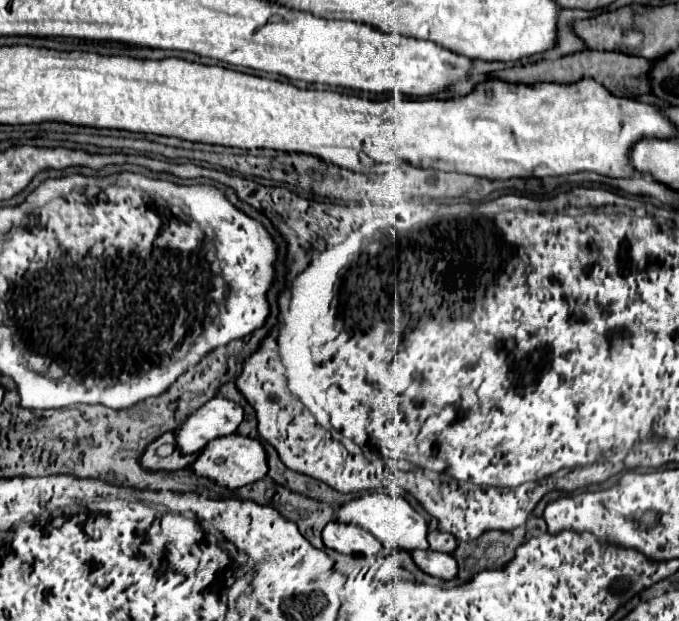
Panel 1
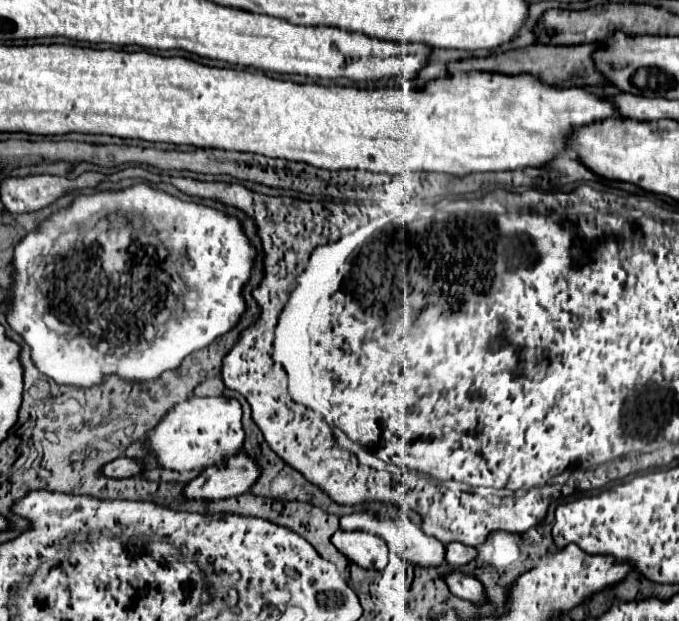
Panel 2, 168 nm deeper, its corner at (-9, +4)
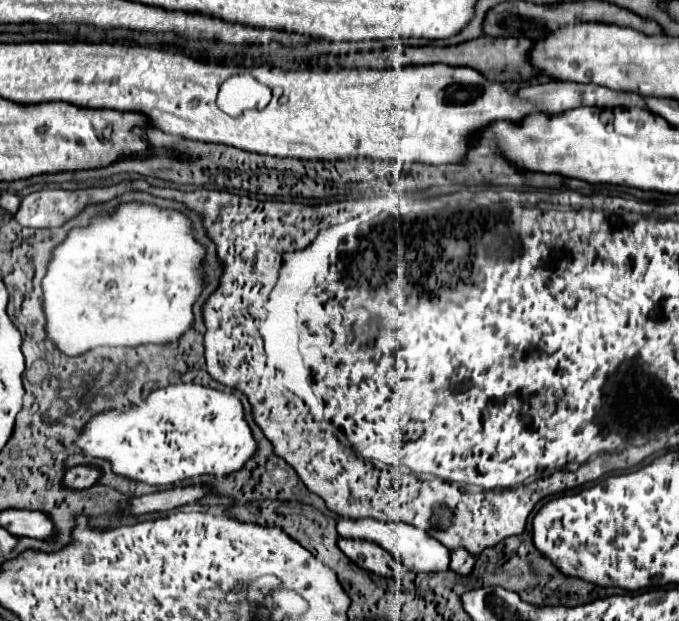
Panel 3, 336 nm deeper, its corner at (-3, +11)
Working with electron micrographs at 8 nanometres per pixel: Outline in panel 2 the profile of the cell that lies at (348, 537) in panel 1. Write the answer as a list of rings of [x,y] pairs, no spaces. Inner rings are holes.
[[[337,530],[331,538],[333,546],[361,568],[383,570],[387,566],[387,544],[367,532]]]

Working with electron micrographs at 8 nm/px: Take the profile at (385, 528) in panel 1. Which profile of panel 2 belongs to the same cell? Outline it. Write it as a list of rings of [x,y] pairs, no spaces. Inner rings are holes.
[[[357,512],[357,514],[349,514],[341,518],[341,528],[343,530],[363,530],[369,534],[379,536],[381,540],[385,540],[385,544],[389,546],[389,550],[393,550],[403,562],[407,564],[415,564],[419,568],[437,568],[445,562],[445,546],[439,544],[439,540],[427,536],[421,532],[421,528],[417,524],[413,524],[405,512],[397,514],[393,520],[381,520],[377,516],[371,516],[367,512]]]

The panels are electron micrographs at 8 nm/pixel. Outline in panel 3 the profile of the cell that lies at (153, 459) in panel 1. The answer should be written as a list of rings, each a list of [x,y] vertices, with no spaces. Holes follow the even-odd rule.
[[[77,465],[77,467],[69,467],[65,471],[63,483],[71,489],[89,489],[91,485],[95,485],[101,479],[101,469],[93,467],[93,465]]]

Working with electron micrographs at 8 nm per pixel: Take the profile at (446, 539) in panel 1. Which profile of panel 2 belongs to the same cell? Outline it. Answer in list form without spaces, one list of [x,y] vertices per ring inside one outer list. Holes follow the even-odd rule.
[[[449,544],[447,546],[447,562],[451,566],[465,566],[477,558],[477,548],[465,546],[465,544]]]

